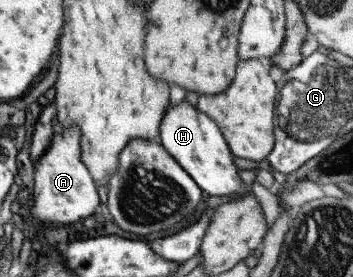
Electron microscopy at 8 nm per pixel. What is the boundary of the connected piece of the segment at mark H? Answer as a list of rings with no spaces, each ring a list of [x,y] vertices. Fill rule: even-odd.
[[[183,99],[181,104],[165,109],[165,116],[159,130],[162,146],[178,164],[189,174],[193,181],[211,196],[227,196],[243,192],[242,180],[238,168],[233,162],[231,150],[224,140],[217,124]]]

